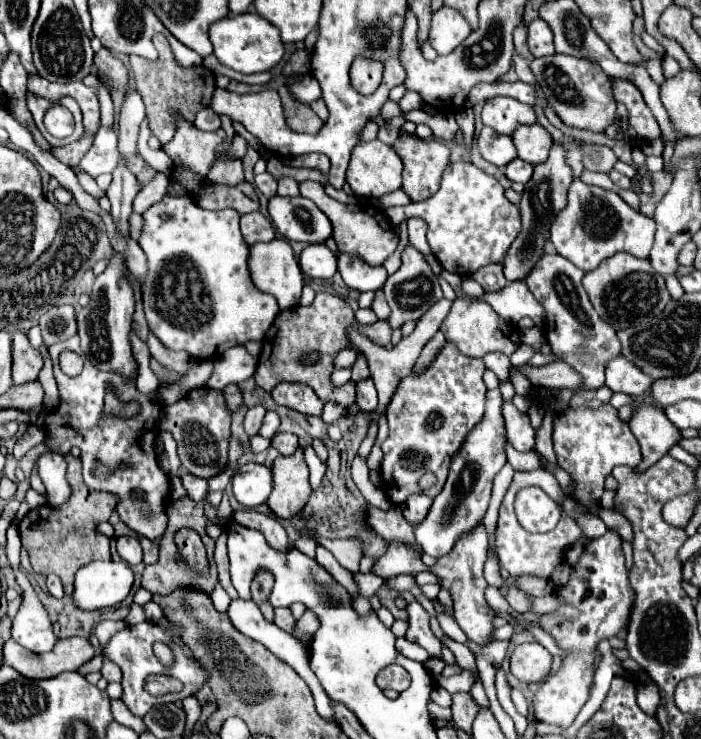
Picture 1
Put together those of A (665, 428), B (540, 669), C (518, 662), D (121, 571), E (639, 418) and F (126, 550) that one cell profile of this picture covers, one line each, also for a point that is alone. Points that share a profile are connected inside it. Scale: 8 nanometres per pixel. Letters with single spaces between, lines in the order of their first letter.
A E
B C
D
F

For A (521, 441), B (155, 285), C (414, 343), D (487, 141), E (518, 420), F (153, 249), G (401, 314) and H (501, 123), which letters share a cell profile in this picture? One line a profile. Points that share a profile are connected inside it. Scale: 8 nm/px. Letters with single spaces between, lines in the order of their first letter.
A E
B F
C
D
G
H

